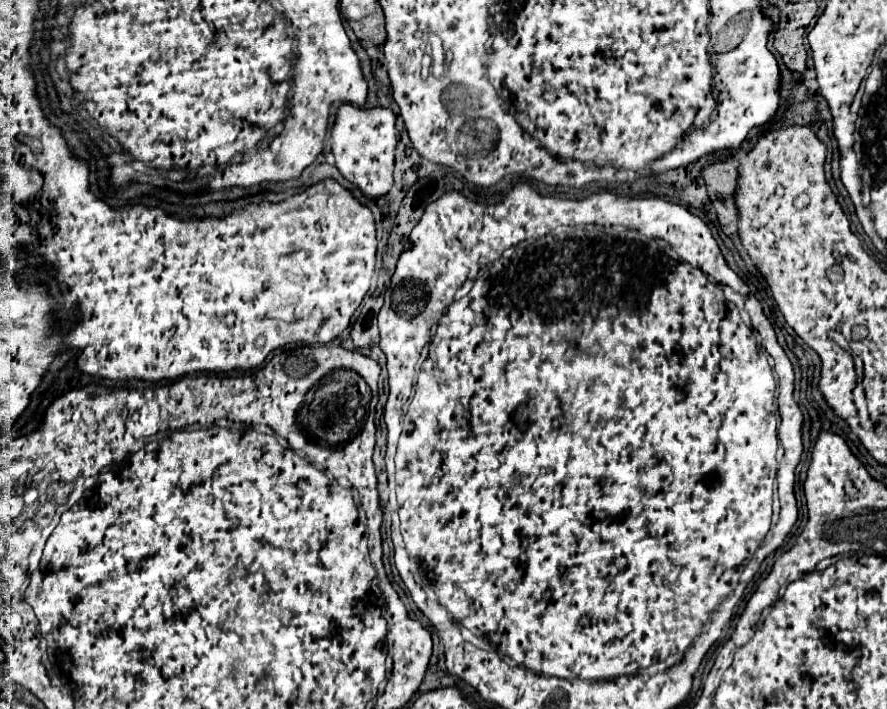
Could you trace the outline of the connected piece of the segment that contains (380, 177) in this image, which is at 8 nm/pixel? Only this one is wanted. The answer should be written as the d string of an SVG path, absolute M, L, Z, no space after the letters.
M343 104L339 108L331 132L331 152L335 156L335 166L341 172L341 176L355 184L367 198L379 198L391 190L395 146L395 114L389 108L379 106L373 110L361 110L353 104Z

